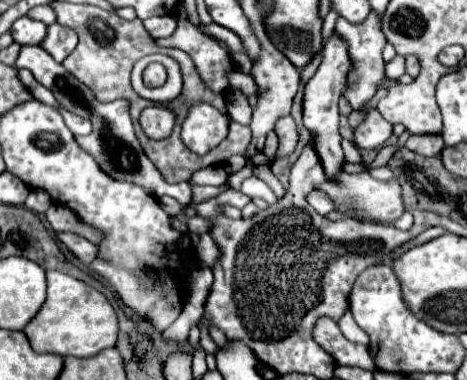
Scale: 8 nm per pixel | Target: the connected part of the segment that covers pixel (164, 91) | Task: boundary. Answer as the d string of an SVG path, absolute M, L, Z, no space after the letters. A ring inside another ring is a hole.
M147 55L143 59L139 59L133 67L133 73L131 73L131 83L133 83L133 89L143 97L143 99L149 99L153 103L169 103L173 101L175 97L179 97L181 89L183 89L183 79L181 79L181 67L175 59L167 57L167 55ZM153 61L159 61L167 67L167 81L165 85L157 87L157 89L151 89L151 87L145 87L143 85L143 79L141 79L141 73L143 69L153 63Z

